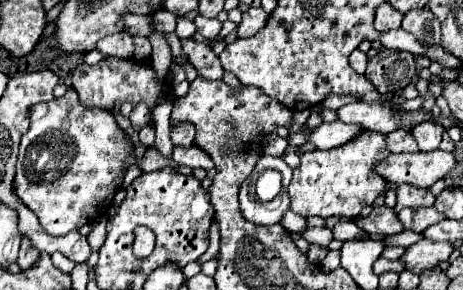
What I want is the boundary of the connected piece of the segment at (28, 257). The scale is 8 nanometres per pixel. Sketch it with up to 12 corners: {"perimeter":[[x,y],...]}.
{"perimeter":[[22,238],[18,266],[28,270],[38,262],[40,252]]}

